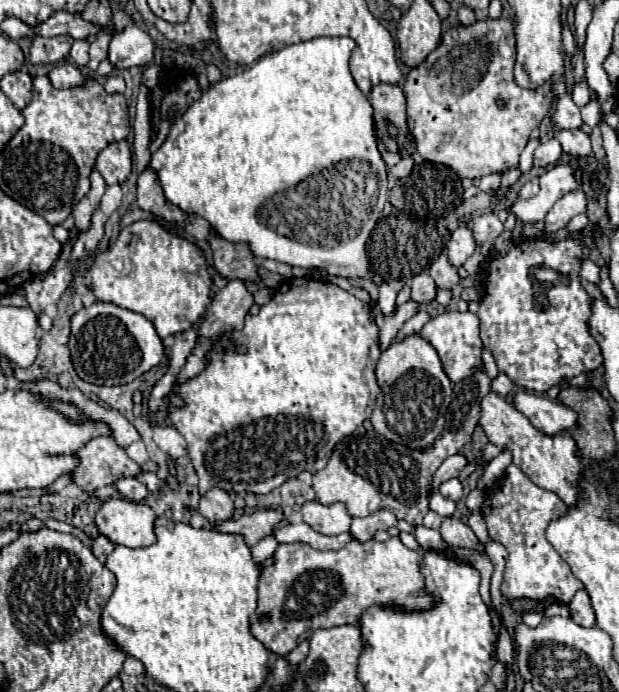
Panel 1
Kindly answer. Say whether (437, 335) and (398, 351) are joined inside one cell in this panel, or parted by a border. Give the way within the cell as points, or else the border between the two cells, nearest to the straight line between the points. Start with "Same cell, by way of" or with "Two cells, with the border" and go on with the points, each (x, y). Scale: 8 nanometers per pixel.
Two cells, with the border (420, 332), (420, 335), (426, 341), (429, 341), (438, 352), (444, 371), (453, 384)

